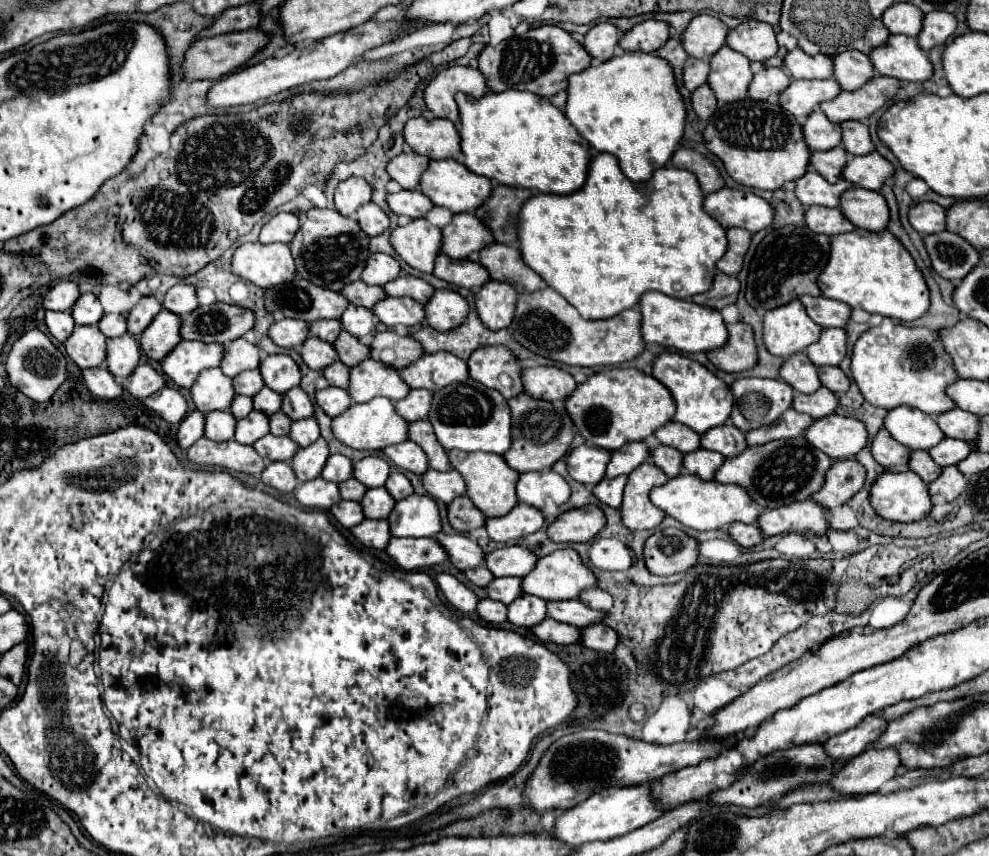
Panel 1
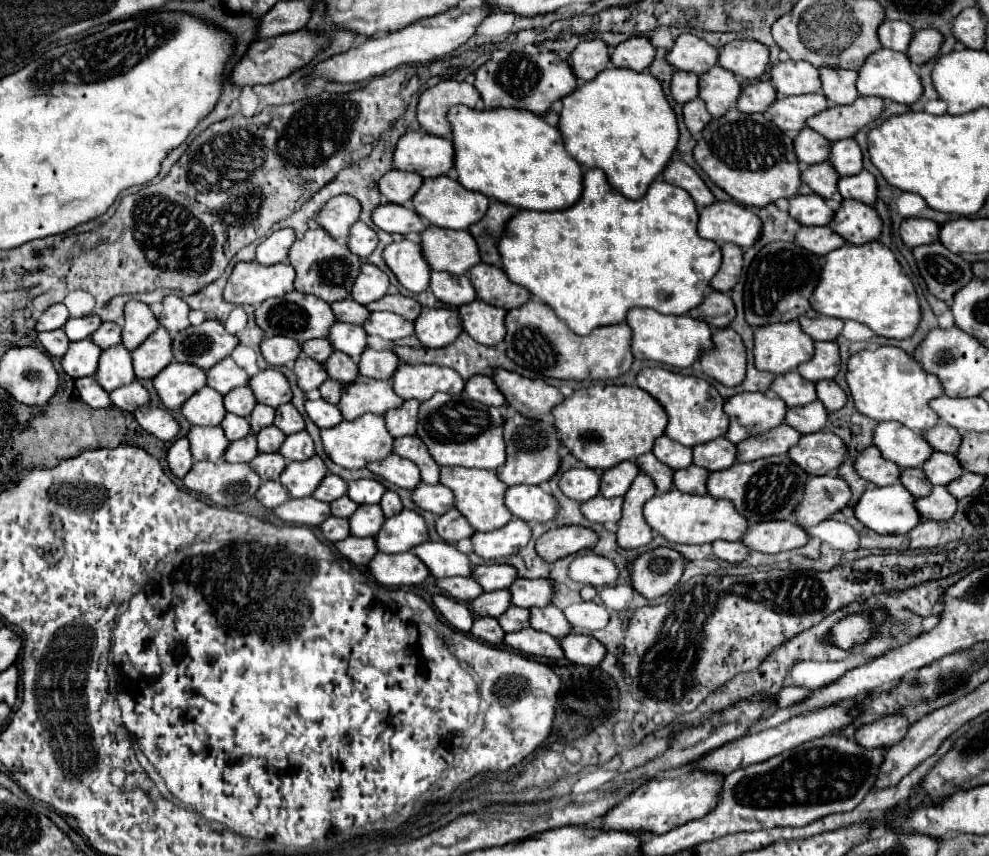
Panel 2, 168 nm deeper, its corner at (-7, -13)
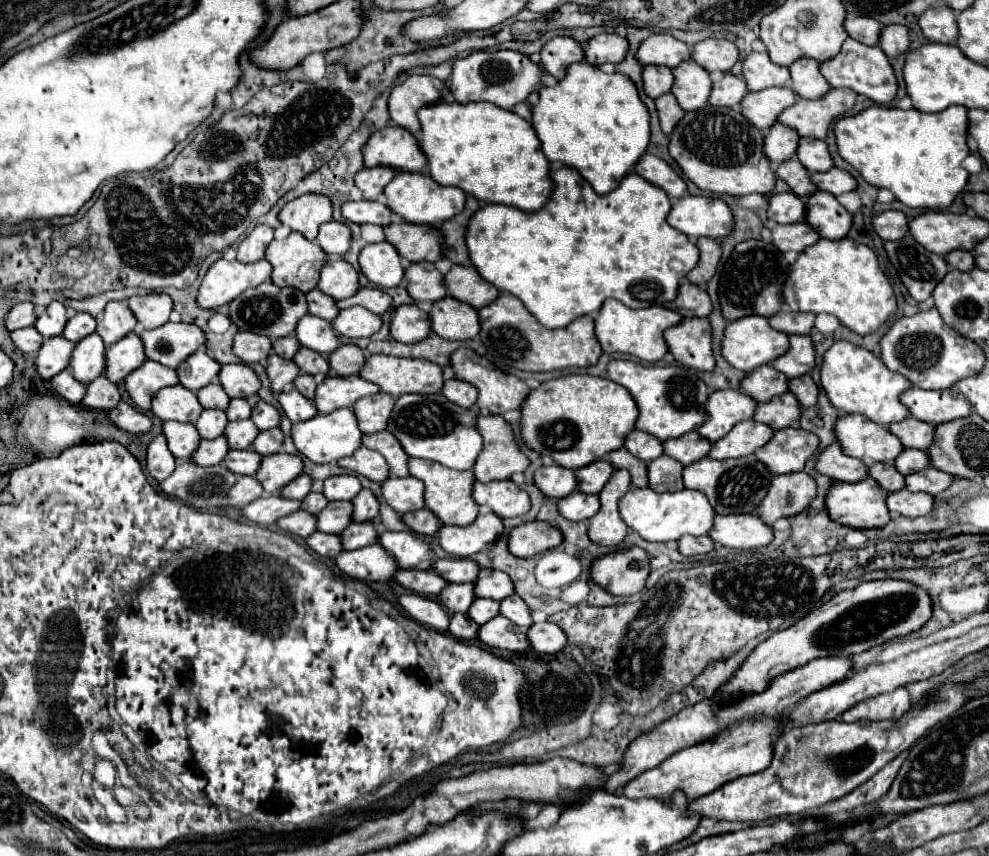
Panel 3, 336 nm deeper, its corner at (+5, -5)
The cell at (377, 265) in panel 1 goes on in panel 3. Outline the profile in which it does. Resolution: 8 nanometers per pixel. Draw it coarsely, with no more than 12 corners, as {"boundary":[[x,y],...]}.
{"boundary":[[328,256],[318,290],[334,300],[358,290],[358,272]]}

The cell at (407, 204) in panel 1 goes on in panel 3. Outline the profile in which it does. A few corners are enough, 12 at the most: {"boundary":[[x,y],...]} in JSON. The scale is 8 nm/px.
{"boundary":[[368,200],[344,202],[342,216],[354,224],[386,226],[392,212]]}

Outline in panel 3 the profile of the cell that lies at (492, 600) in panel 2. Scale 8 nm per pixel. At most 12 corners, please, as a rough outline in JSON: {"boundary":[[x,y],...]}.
{"boundary":[[448,584],[438,594],[446,610],[466,614],[474,584]]}

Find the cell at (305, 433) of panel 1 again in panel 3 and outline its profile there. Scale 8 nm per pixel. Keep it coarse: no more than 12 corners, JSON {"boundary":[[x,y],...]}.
{"boundary":[[280,428],[260,432],[252,442],[260,456],[280,452]]}

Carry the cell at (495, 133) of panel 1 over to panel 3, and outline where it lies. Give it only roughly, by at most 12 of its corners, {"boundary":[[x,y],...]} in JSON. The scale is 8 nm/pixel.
{"boundary":[[490,102],[418,110],[430,176],[522,212],[552,192],[534,128]]}

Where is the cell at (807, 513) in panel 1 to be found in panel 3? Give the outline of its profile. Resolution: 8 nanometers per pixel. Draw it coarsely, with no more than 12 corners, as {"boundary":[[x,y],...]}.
{"boundary":[[750,514],[716,516],[708,536],[726,548],[762,548],[772,528]]}

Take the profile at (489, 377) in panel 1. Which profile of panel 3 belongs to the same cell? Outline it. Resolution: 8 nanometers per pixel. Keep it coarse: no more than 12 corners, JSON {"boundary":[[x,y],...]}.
{"boundary":[[452,378],[442,394],[458,406],[476,404],[474,386]]}

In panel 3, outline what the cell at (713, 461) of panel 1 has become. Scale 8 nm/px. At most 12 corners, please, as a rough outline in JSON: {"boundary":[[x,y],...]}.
{"boundary":[[670,456],[648,462],[648,486],[682,490],[682,464]]}

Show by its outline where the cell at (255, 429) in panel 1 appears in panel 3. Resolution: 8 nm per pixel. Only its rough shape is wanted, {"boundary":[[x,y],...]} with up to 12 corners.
{"boundary":[[226,438],[202,440],[190,456],[198,466],[220,464]]}

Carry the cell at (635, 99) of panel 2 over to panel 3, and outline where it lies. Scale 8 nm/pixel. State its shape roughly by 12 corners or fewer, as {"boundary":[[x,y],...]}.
{"boundary":[[588,62],[540,88],[550,162],[608,194],[650,140],[624,74]]}

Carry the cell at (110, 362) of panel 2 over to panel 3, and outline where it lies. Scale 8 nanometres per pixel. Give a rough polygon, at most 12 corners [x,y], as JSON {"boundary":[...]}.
{"boundary":[[96,332],[74,346],[74,378],[88,384],[106,366],[102,338]]}

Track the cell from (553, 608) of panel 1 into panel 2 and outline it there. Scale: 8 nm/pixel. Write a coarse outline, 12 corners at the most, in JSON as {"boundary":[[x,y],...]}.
{"boundary":[[556,606],[530,608],[530,626],[564,638],[572,624]]}

